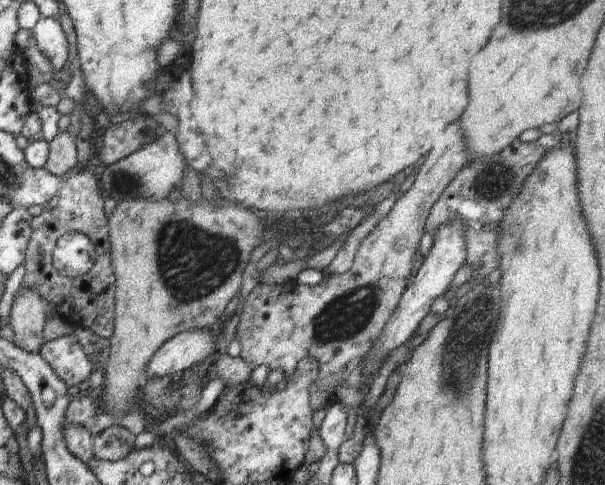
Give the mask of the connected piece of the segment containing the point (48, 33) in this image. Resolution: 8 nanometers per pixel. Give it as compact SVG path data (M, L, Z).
M41 16L33 27L31 37L56 70L69 64L69 44L59 20L53 19L52 16Z

